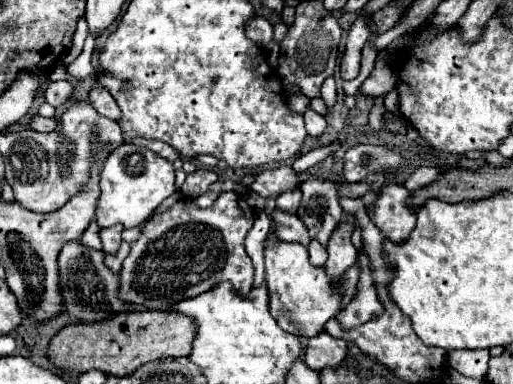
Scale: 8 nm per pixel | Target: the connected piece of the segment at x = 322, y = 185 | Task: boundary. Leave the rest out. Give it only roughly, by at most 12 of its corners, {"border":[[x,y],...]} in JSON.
{"border":[[305,180],[297,216],[327,246],[343,214],[329,180]]}

